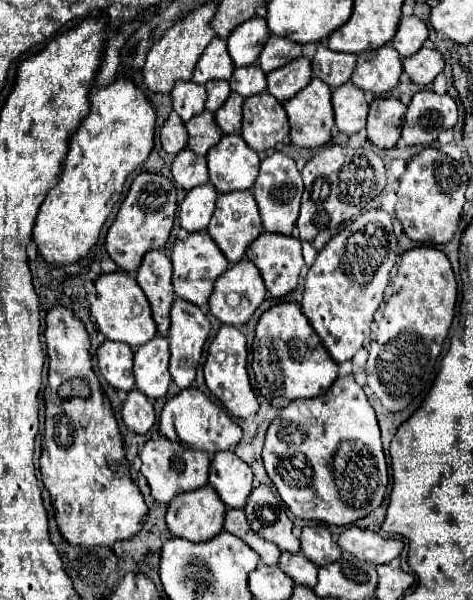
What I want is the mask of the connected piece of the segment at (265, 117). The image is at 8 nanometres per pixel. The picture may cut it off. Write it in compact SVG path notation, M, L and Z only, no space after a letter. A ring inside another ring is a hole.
M269 92L245 98L243 102L243 140L255 152L267 152L289 134L283 104Z

